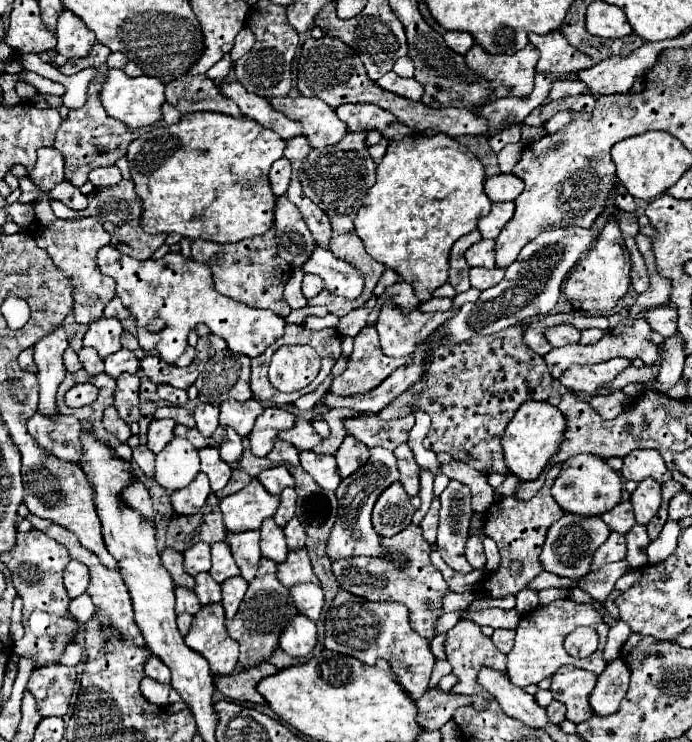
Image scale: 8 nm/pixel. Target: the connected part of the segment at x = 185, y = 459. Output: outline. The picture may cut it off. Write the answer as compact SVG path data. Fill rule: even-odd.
M173 438L155 458L155 480L165 490L181 490L199 472L197 448L185 438Z

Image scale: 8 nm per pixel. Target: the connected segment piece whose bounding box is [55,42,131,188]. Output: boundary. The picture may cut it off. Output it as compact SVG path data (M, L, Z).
M95 42L91 52L83 58L69 58L67 64L63 68L59 68L63 74L71 76L81 72L83 68L93 66L97 70L95 78L89 84L87 90L87 104L79 110L71 110L69 118L61 122L61 128L57 130L57 138L55 138L55 148L63 154L65 158L65 178L73 184L73 186L83 186L87 182L87 174L97 168L97 166L113 166L121 156L125 156L127 146L129 146L129 128L125 122L119 122L115 118L111 118L101 102L99 102L99 90L107 78L107 56L111 54L111 50L107 46L103 46L101 42Z

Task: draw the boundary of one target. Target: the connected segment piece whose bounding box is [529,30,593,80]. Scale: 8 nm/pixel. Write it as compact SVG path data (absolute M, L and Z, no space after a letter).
M557 30L543 36L529 34L529 42L541 52L535 70L551 74L557 80L593 66L591 58L587 58L585 54L579 54L579 50L575 50Z

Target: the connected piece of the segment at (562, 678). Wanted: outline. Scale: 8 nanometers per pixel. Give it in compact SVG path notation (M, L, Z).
M561 666L553 676L551 676L551 694L555 700L565 704L567 712L565 718L579 724L587 720L593 712L589 708L589 694L595 686L597 678L587 672L579 670L575 666Z

